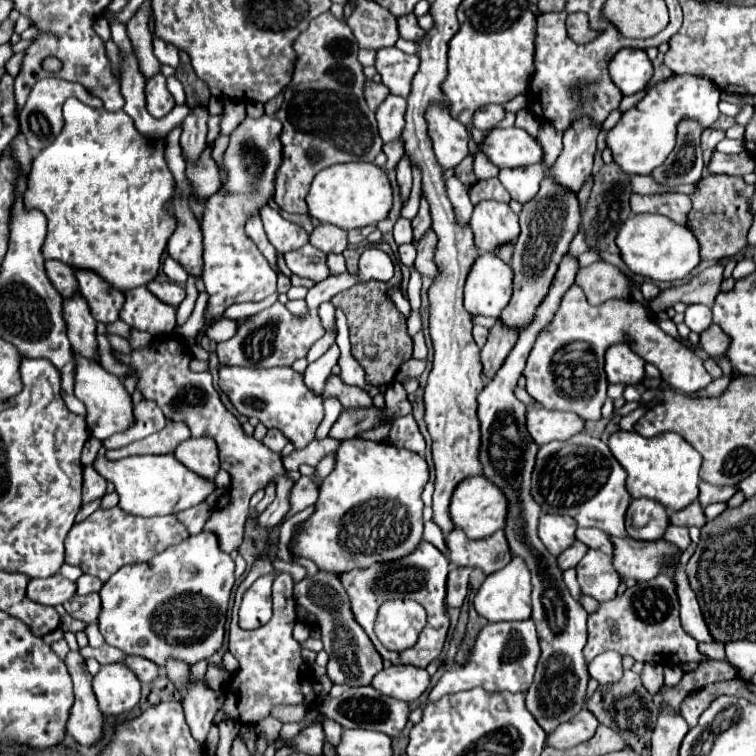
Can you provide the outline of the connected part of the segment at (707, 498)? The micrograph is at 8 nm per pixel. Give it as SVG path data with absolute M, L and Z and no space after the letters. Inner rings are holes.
M702 481L698 501L702 503L702 507L708 507L710 503L716 503L716 501L726 503L734 493L736 493L736 487L718 487L718 485L710 485L710 483Z

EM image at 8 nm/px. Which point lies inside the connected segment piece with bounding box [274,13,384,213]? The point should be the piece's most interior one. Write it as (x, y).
(326, 121)

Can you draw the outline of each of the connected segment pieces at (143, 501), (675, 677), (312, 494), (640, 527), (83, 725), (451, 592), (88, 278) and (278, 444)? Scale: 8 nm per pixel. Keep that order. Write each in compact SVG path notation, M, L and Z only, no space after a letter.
M138 455L138 457L124 457L118 461L110 461L106 457L98 457L92 465L108 483L114 485L114 491L120 497L118 507L130 515L140 517L154 517L154 515L168 515L180 513L202 503L216 487L214 481L202 479L182 467L174 455Z
M664 667L664 683L666 685L676 685L682 679L684 671L680 667Z
M302 477L290 489L290 511L288 511L288 515L284 515L284 519L296 515L298 511L302 511L306 507L310 507L316 499L318 499L318 485L312 483L310 477Z
M634 499L626 511L626 529L632 539L658 541L670 525L666 507L652 499Z
M78 651L66 655L66 667L72 677L74 687L74 705L70 709L68 733L82 745L92 745L102 735L102 713L92 691L92 675L86 669L86 663Z
M470 567L450 569L446 585L446 607L456 607L456 609L462 607L464 597L468 593L468 577L470 577Z
M76 271L76 279L82 295L92 309L94 319L102 323L116 321L124 305L124 293L114 291L114 287L110 287L110 283L106 283L104 279L98 279L94 271Z
M268 429L268 433L266 433L266 437L262 439L262 443L264 443L266 447L270 447L272 451L280 453L280 451L284 449L284 445L288 443L288 439L282 435L282 431L278 431L278 429Z

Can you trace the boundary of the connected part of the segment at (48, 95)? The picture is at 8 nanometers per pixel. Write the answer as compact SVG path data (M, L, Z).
M46 77L46 79L40 79L32 91L30 91L30 97L24 105L24 109L20 111L18 115L18 121L20 121L20 131L26 135L28 139L28 145L32 151L40 151L44 147L48 147L54 137L62 131L62 125L64 125L64 119L62 119L62 105L68 97L76 97L78 101L94 107L94 109L100 109L102 107L102 101L94 95L90 95L80 83L70 83L70 81L64 81L60 77Z

